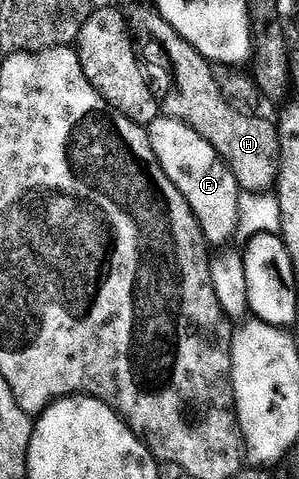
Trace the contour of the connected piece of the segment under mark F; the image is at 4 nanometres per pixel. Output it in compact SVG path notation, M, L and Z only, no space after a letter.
M164 114L151 122L147 131L155 158L166 172L167 178L178 187L180 194L190 204L200 231L213 240L232 241L243 203L243 189L215 146L182 120L174 120L172 116Z

